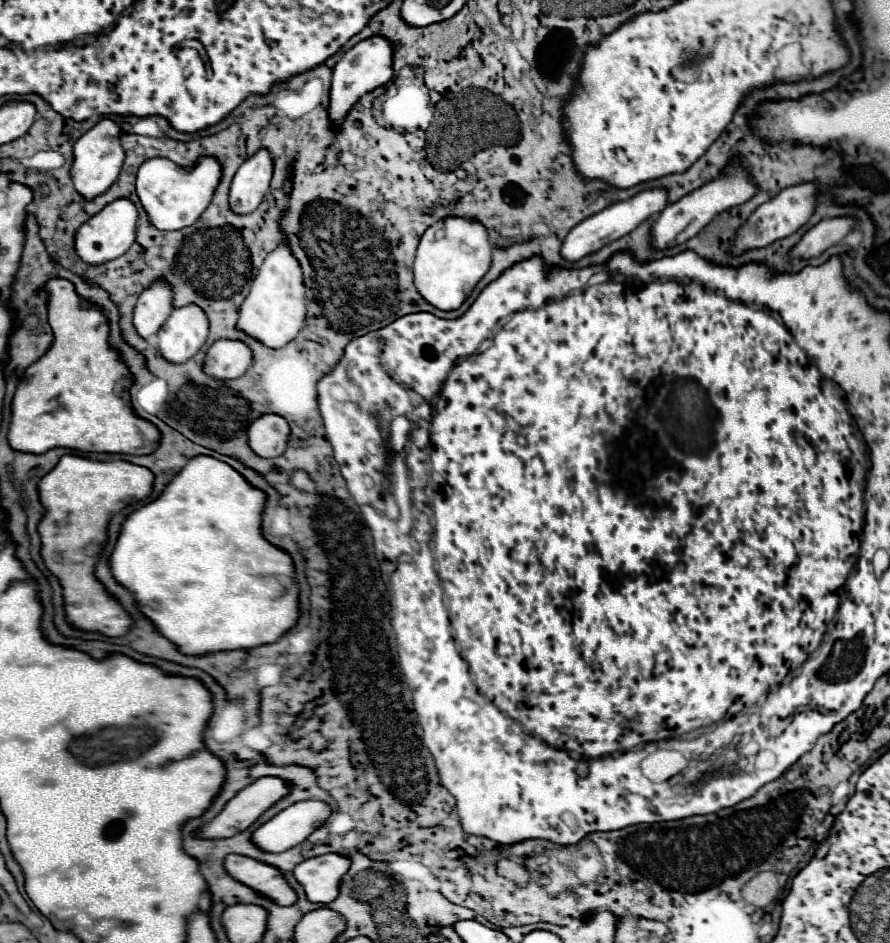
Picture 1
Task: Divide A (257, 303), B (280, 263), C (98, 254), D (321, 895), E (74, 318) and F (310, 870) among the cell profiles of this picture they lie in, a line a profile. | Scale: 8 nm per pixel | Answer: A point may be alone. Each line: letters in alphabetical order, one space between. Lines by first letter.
A B
C
D F
E

